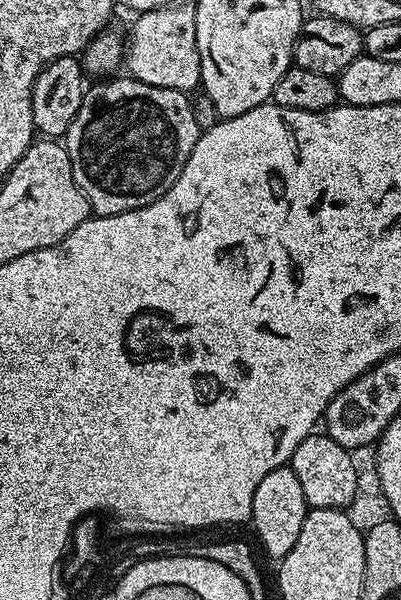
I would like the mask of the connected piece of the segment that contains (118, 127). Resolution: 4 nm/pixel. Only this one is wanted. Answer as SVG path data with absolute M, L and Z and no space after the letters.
M117 75L112 79L90 84L86 88L85 98L79 107L79 115L75 115L75 119L71 119L71 127L65 132L63 144L71 159L71 171L75 183L83 191L83 195L89 201L90 210L96 216L119 215L123 211L135 211L139 207L147 207L151 203L155 203L155 199L162 197L175 183L175 179L179 179L191 151L195 151L195 143L201 138L203 132L202 126L197 126L197 117L193 114L193 105L189 100L191 97L188 93L180 93L178 89L168 89L167 87L151 87L151 83L136 81L134 77L128 75Z

